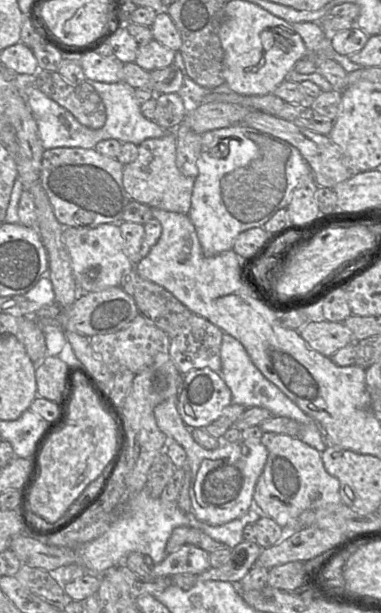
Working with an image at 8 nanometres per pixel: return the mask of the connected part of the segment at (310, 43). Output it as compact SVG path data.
M299 22L292 24L292 26L303 39L307 51L321 55L321 62L332 59L339 63L347 73L362 68L360 64L351 61L348 56L341 55L334 50L331 44L331 35L325 33L320 23Z

